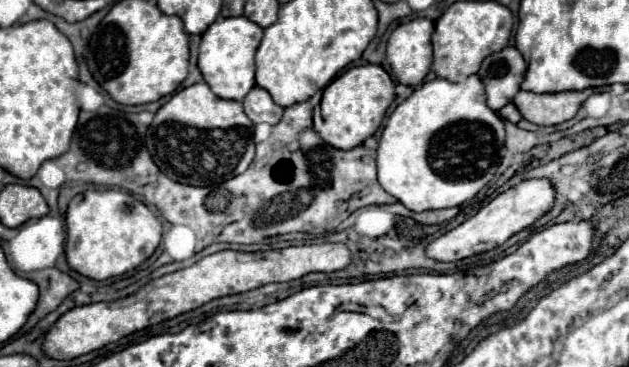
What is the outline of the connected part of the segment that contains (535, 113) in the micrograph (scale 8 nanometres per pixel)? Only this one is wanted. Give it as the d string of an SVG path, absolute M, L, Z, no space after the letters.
M591 87L583 91L563 91L563 93L543 93L543 95L531 91L519 91L513 103L527 121L537 125L557 125L575 117L583 101L595 91L603 91L603 89Z

